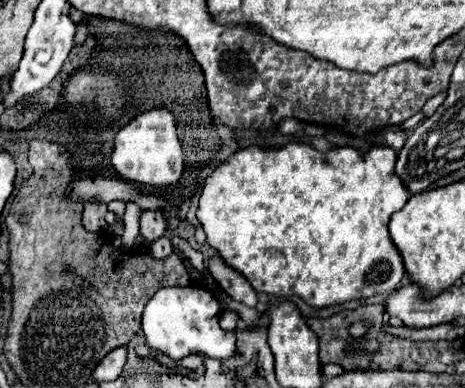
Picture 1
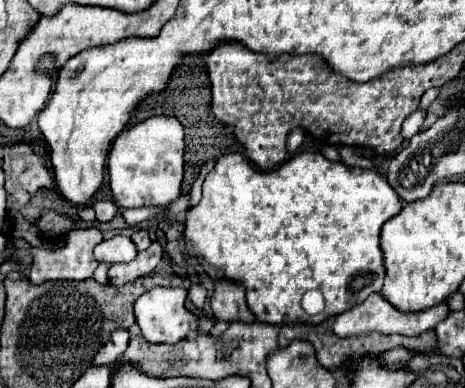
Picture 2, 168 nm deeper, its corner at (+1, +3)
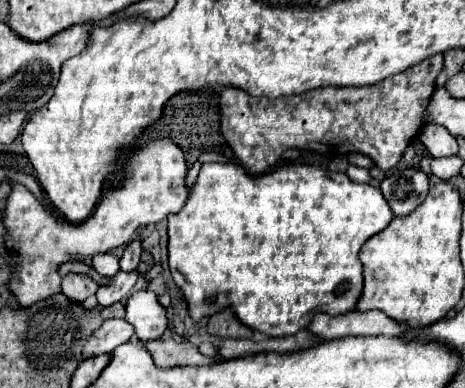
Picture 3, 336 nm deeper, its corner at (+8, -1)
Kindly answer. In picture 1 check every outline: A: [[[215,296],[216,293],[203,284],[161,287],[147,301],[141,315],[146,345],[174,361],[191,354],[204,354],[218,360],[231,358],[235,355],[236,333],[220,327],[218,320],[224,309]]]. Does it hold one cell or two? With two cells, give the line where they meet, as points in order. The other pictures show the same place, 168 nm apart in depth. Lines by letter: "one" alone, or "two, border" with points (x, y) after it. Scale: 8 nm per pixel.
A: one

